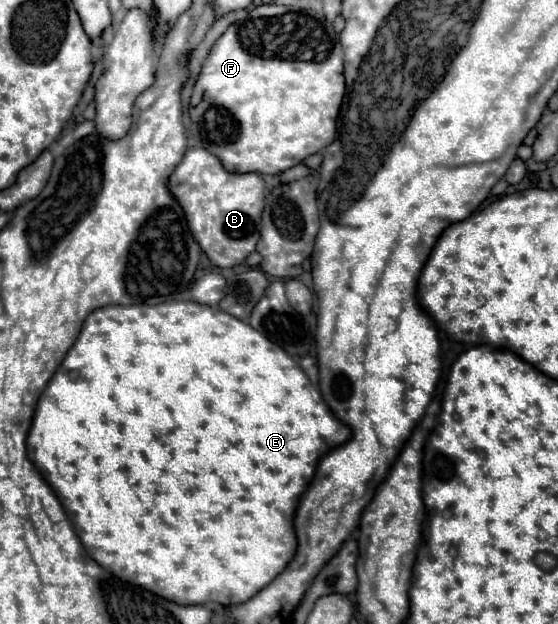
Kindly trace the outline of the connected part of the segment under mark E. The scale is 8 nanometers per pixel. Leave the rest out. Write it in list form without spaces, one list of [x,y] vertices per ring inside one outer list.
[[[165,301],[157,305],[141,303],[127,307],[105,305],[87,315],[81,333],[61,367],[67,371],[57,369],[39,397],[27,435],[27,455],[57,493],[85,551],[101,567],[127,583],[135,583],[179,605],[219,605],[219,599],[243,599],[245,603],[287,567],[297,547],[293,515],[299,497],[315,475],[319,455],[349,441],[351,429],[329,411],[321,393],[307,379],[303,369],[279,345],[271,343],[241,319],[195,301]]]

